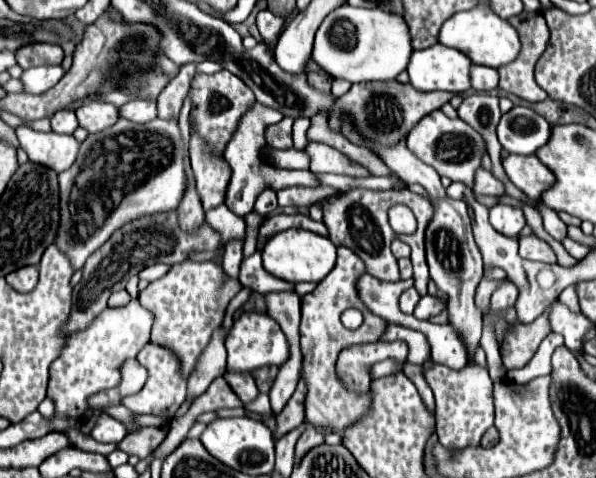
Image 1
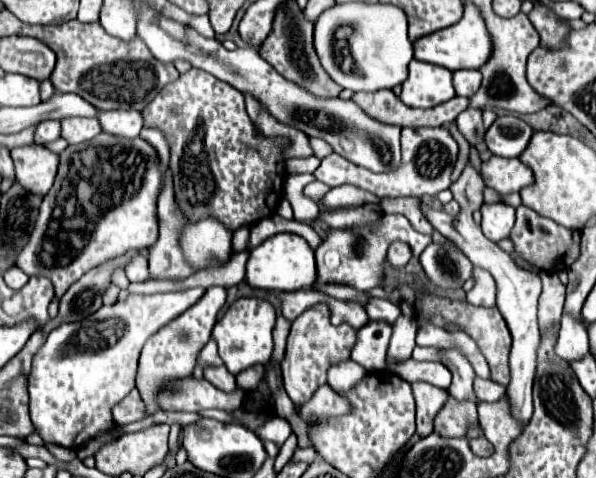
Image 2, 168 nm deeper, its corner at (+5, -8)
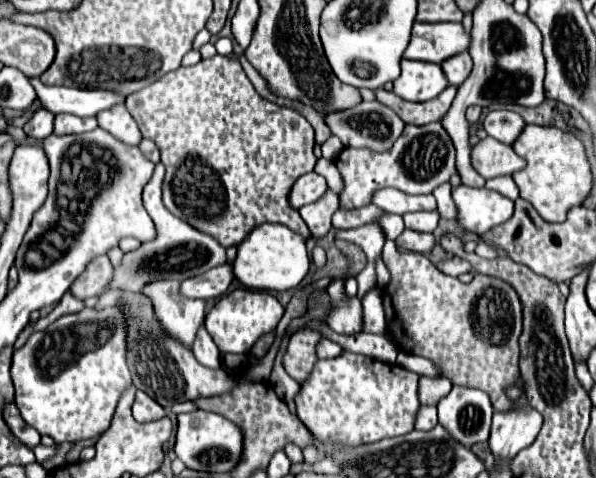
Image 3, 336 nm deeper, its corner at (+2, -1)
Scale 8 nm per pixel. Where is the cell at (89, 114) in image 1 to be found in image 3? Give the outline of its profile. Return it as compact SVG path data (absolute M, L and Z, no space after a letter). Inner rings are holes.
M73 114L55 116L55 134L81 134L97 128L95 118L77 118Z

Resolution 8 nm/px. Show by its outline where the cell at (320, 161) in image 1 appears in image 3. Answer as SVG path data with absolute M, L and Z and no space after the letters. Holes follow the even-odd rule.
M431 122L425 126L407 126L389 152L375 154L369 150L345 148L337 156L335 166L345 180L345 190L339 196L341 204L345 204L345 208L361 208L369 204L375 190L385 186L393 186L407 194L431 194L439 184L449 182L455 172L455 148L441 122Z

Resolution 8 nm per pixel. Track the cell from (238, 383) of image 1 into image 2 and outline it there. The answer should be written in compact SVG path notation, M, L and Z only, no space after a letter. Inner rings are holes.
M204 367L204 379L222 391L236 389L236 379L230 371L226 371L226 367Z

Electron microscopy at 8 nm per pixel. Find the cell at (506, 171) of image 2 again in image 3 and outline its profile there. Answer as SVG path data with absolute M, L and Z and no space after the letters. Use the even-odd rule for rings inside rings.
M485 138L473 148L473 168L487 180L523 170L525 164L527 162L517 156L511 146L505 146L495 138Z

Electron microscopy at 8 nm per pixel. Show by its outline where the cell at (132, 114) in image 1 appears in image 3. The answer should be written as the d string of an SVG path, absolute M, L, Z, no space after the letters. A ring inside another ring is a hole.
M123 102L113 106L113 108L109 108L109 110L105 110L105 112L99 112L97 120L99 120L101 128L111 132L113 136L123 140L125 144L139 144L141 138L143 138L139 128L137 128L137 122L127 112Z

